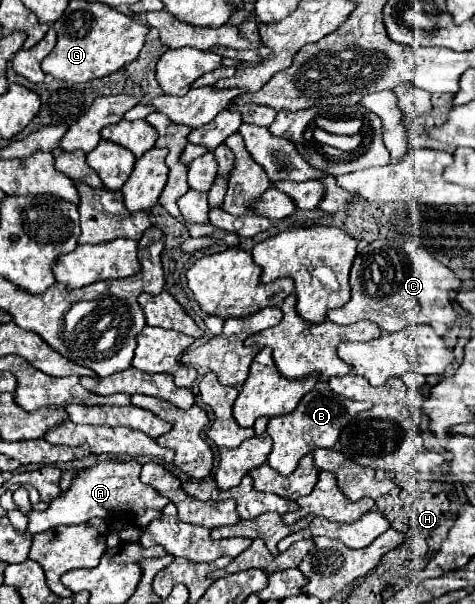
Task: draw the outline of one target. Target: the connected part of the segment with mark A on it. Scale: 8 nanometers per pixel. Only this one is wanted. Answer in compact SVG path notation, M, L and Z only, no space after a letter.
M131 459L131 461L101 461L95 467L81 471L81 475L73 481L69 491L55 501L49 503L49 507L42 513L31 511L27 513L27 531L39 533L53 529L59 525L78 525L89 521L91 517L101 517L109 523L113 521L131 521L139 527L147 527L149 521L159 517L163 507L169 503L167 497L159 495L155 489L149 485L141 483L139 479L141 473L141 463Z

